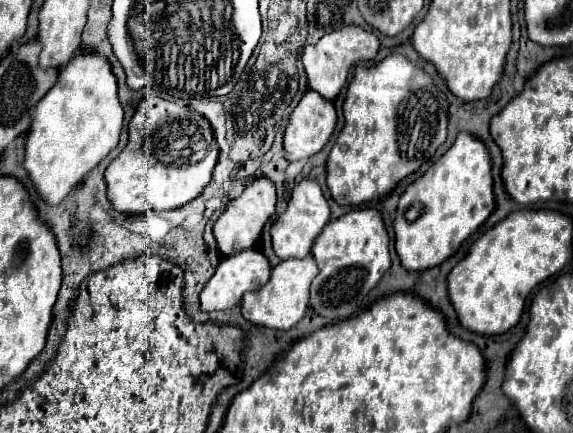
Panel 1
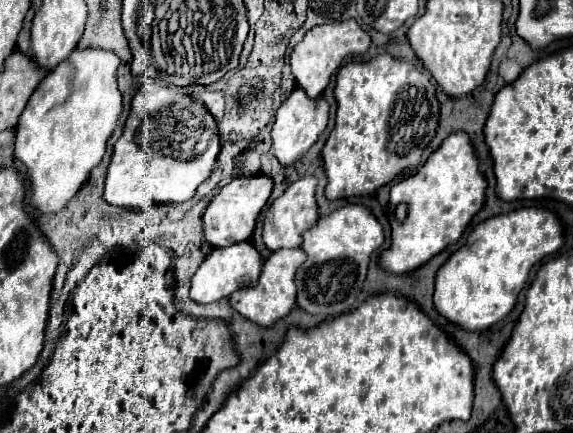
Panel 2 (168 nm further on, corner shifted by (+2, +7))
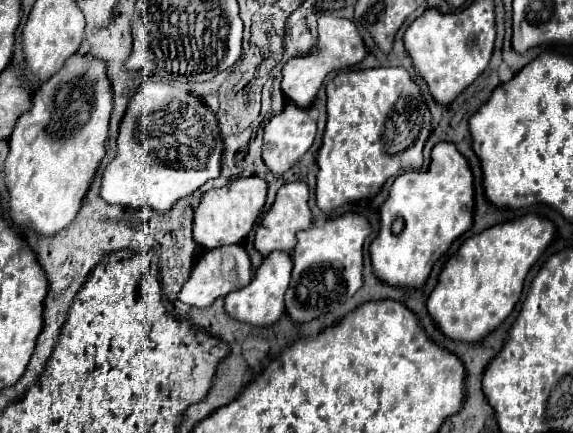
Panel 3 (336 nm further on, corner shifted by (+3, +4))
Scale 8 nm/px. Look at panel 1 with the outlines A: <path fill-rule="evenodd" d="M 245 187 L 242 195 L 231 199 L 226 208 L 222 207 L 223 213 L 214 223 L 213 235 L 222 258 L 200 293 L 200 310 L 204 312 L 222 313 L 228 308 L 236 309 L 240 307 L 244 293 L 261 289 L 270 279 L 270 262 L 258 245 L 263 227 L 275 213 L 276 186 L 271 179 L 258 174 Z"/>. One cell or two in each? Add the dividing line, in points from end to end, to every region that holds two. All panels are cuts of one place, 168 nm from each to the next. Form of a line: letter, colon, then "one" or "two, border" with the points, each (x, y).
A: two, border (257, 247), (245, 248), (234, 254), (222, 257)

